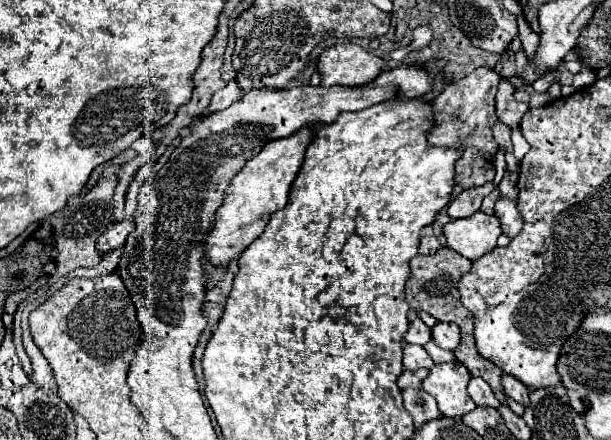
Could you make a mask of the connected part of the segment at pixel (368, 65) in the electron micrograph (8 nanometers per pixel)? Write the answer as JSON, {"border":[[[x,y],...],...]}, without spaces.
{"border":[[[338,43],[328,47],[318,61],[318,71],[322,73],[322,85],[348,85],[360,87],[372,83],[378,73],[382,73],[386,61],[360,45]]]}

